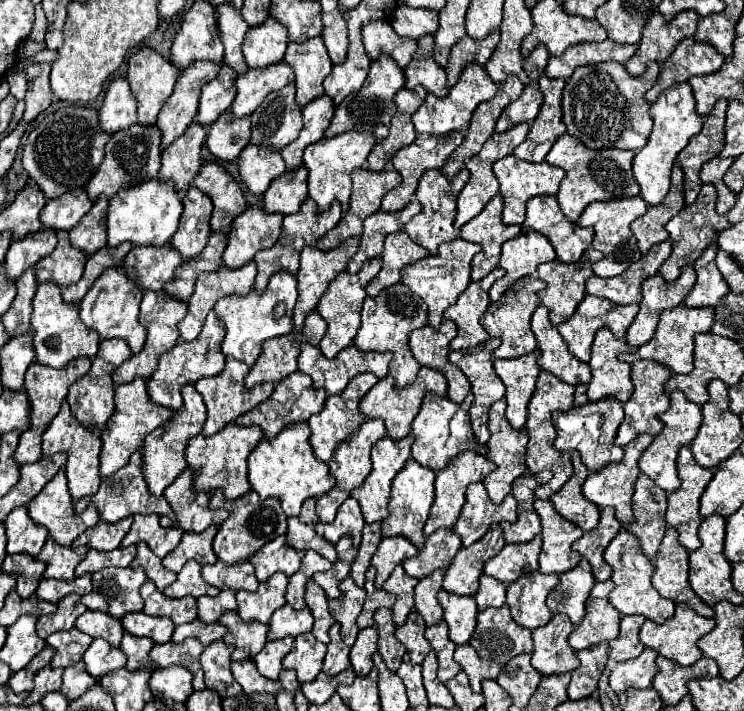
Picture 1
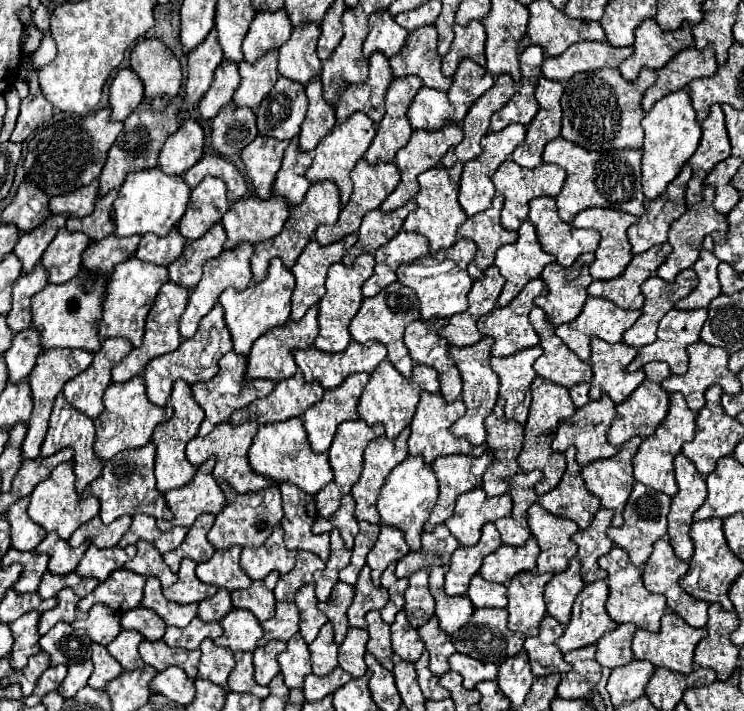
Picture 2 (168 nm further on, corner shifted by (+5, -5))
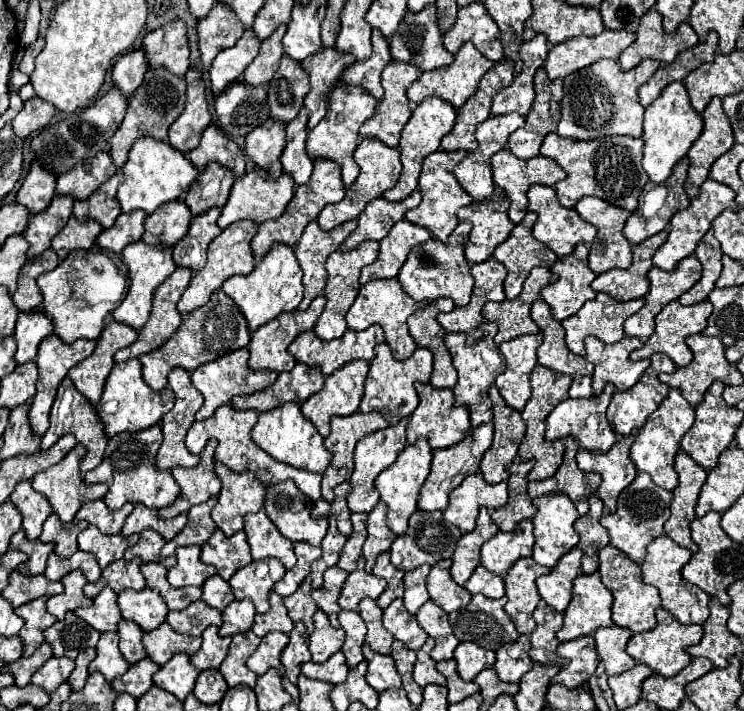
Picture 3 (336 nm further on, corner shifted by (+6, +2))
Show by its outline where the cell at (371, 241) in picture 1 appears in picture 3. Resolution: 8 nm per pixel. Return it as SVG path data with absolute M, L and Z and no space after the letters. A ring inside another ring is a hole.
M416 189L412 195L406 199L392 203L386 201L384 197L372 199L362 215L358 217L358 227L348 235L348 239L340 245L342 251L352 251L356 249L362 241L380 241L396 221L404 219L404 213L412 207L416 207L422 201L422 193Z

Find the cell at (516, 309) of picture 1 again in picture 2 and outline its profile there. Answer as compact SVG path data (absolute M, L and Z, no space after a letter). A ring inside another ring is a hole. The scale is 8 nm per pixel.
M535 278L531 280L519 294L517 298L513 298L507 306L495 306L491 312L483 314L479 320L477 320L477 330L481 330L483 336L489 336L495 340L495 346L491 350L491 356L499 356L499 358L505 358L505 356L511 356L519 350L525 350L525 348L533 348L539 344L539 336L535 334L531 322L529 322L529 312L533 308L533 300L535 296L539 296L543 292L545 284L543 280Z

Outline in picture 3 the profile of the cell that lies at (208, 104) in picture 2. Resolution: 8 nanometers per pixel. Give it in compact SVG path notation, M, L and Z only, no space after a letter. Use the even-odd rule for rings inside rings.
M246 29L246 33L240 37L240 41L234 47L220 51L210 69L212 93L220 93L230 83L234 83L252 63L258 49L260 41L256 41L256 33L252 29Z

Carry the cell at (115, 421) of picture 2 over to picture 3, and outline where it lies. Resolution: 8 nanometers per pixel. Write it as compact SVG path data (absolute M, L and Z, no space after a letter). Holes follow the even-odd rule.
M128 359L112 367L104 385L102 399L96 405L96 411L106 425L106 435L112 437L122 431L140 431L160 423L160 419L172 409L172 405L174 393L170 389L162 389L162 393L150 389L142 379L142 363L138 359Z

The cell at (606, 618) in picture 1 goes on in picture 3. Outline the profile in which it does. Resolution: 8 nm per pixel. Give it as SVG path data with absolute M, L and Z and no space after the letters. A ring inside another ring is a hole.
M600 573L578 575L574 579L572 601L564 611L564 625L556 633L558 641L570 641L584 635L594 635L600 627L614 625L610 619L612 593L602 583Z

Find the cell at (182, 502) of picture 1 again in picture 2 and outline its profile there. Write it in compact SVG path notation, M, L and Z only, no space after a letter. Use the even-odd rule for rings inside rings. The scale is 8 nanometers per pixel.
M213 456L201 464L189 484L179 490L169 490L165 494L167 506L173 512L171 526L191 528L197 516L201 514L217 514L225 506L225 496L211 476L215 468Z

